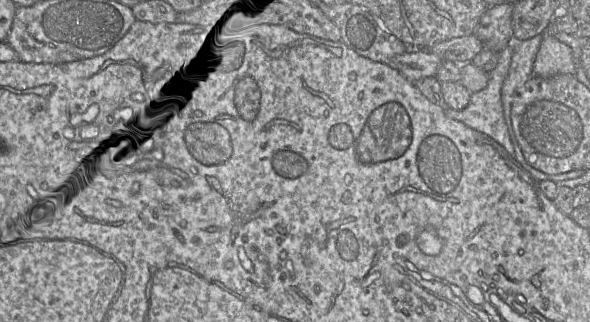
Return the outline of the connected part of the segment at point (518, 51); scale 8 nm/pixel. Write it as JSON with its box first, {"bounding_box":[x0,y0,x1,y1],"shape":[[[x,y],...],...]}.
{"bounding_box":[501,34,543,128],"shape":[[[539,34],[524,41],[514,41],[514,51],[508,75],[501,89],[503,115],[507,127],[512,128],[511,105],[515,90],[533,76],[533,63],[543,39]]]}

